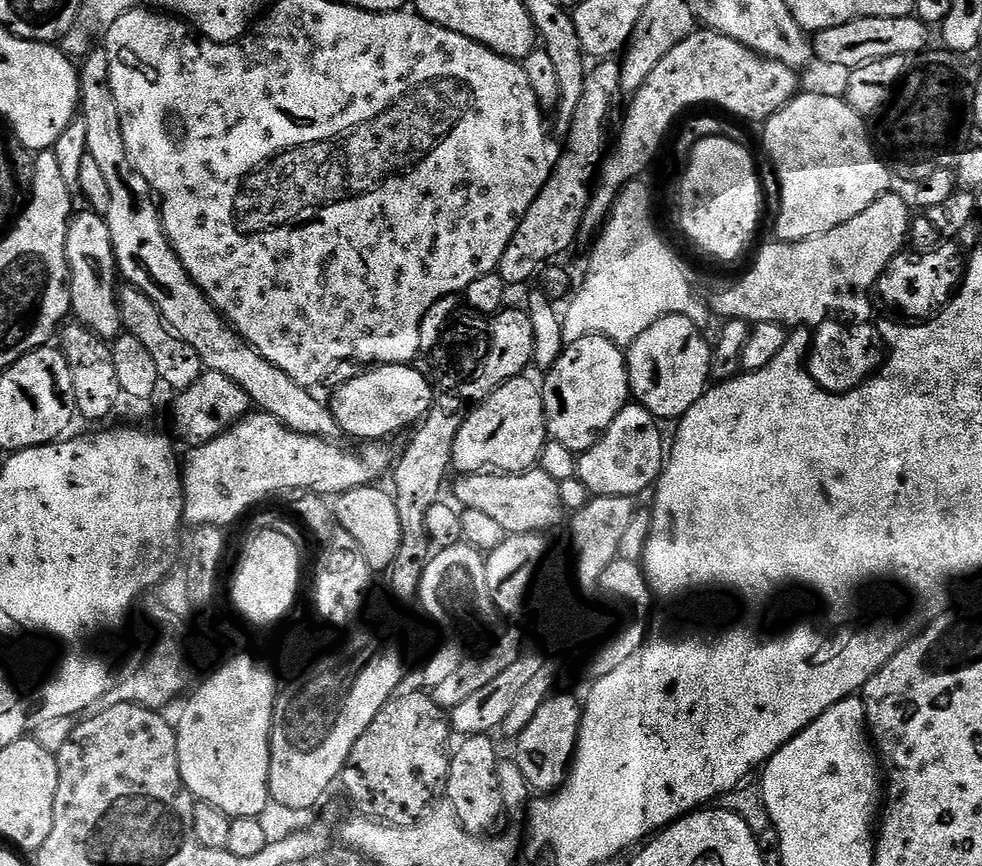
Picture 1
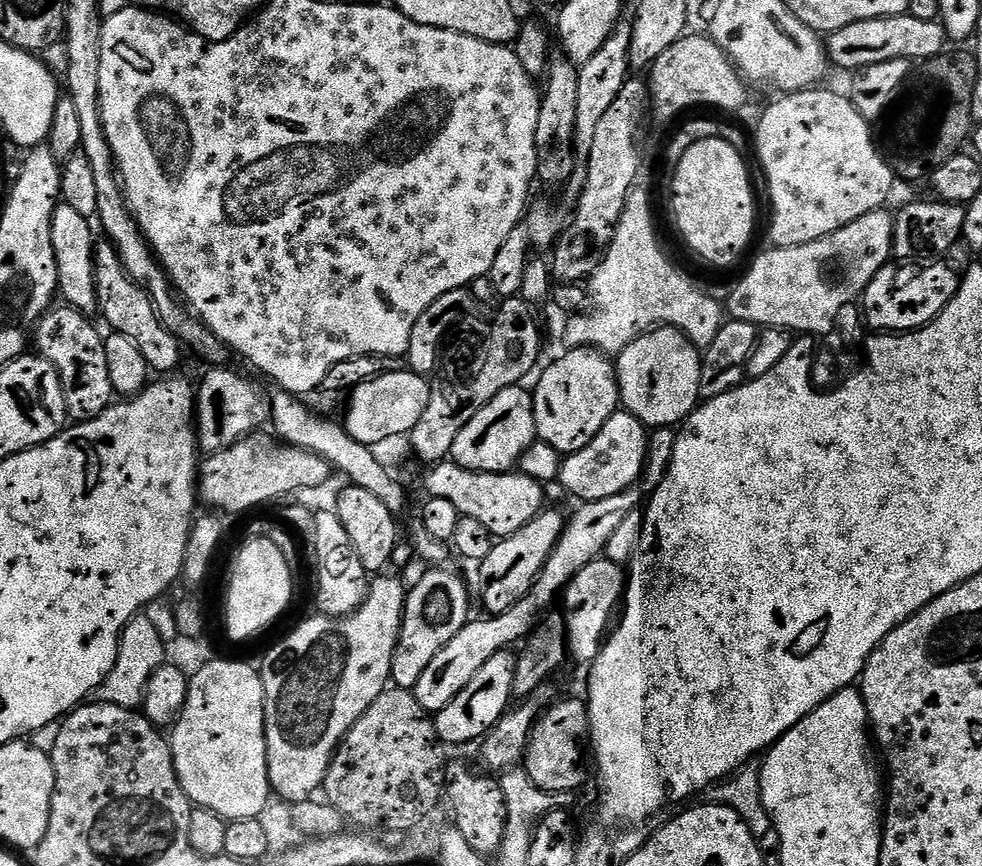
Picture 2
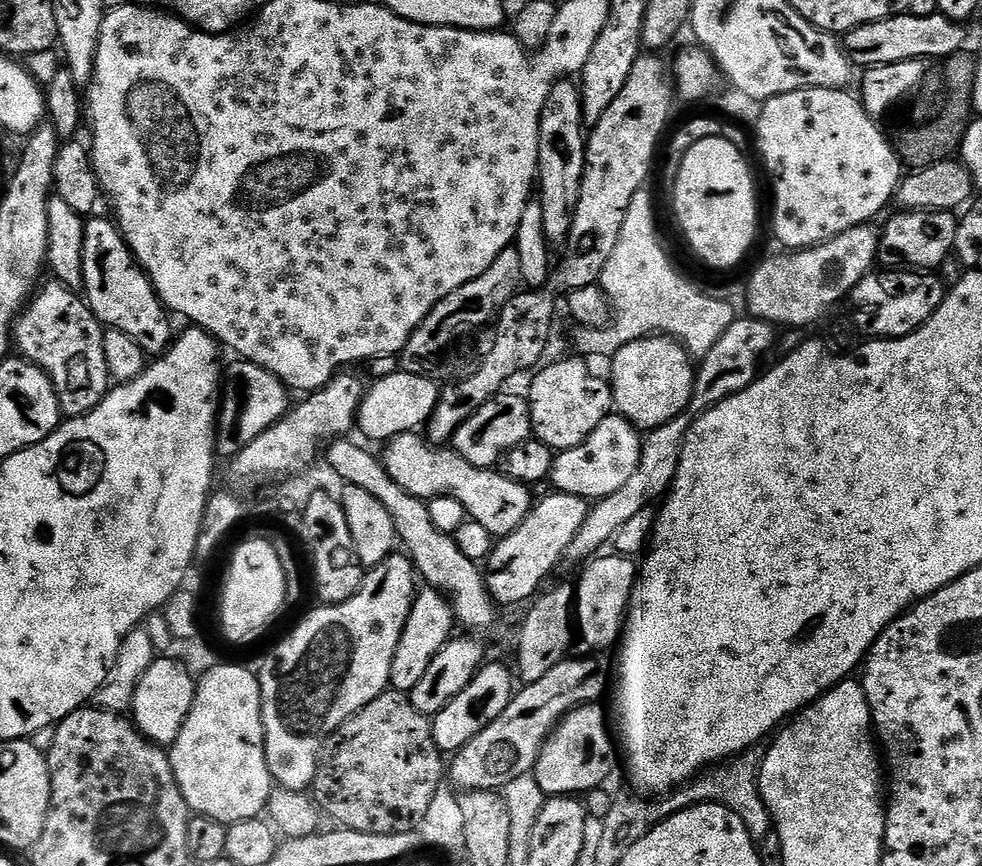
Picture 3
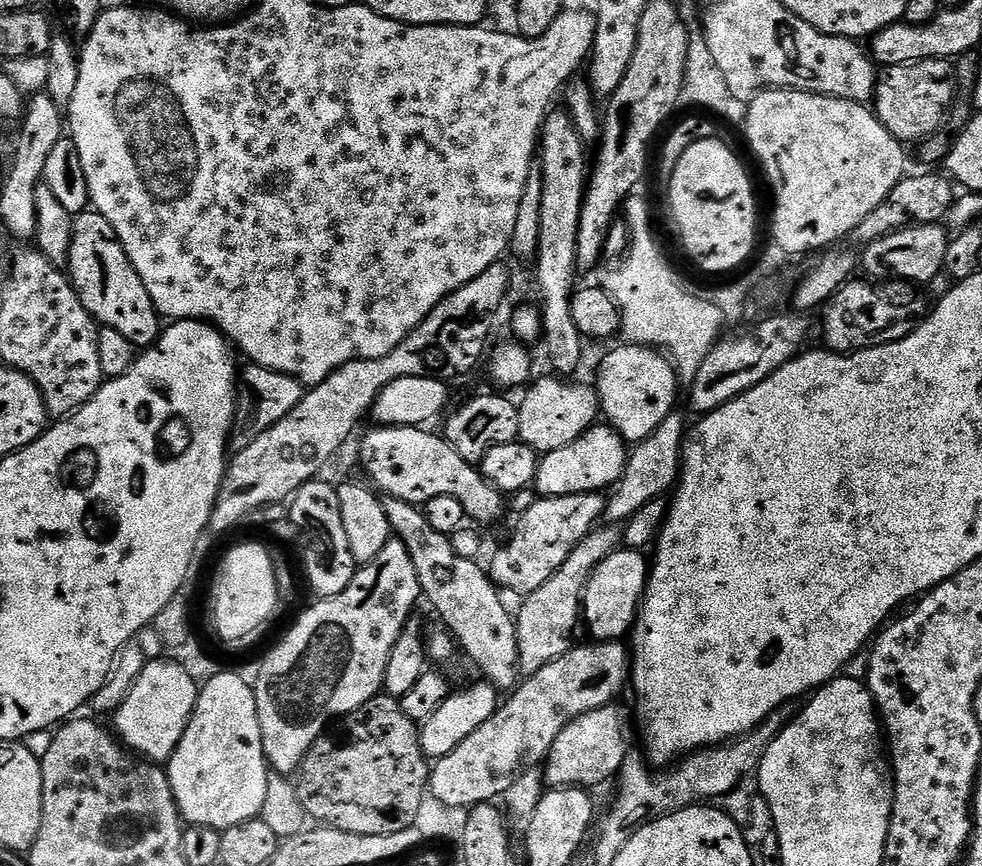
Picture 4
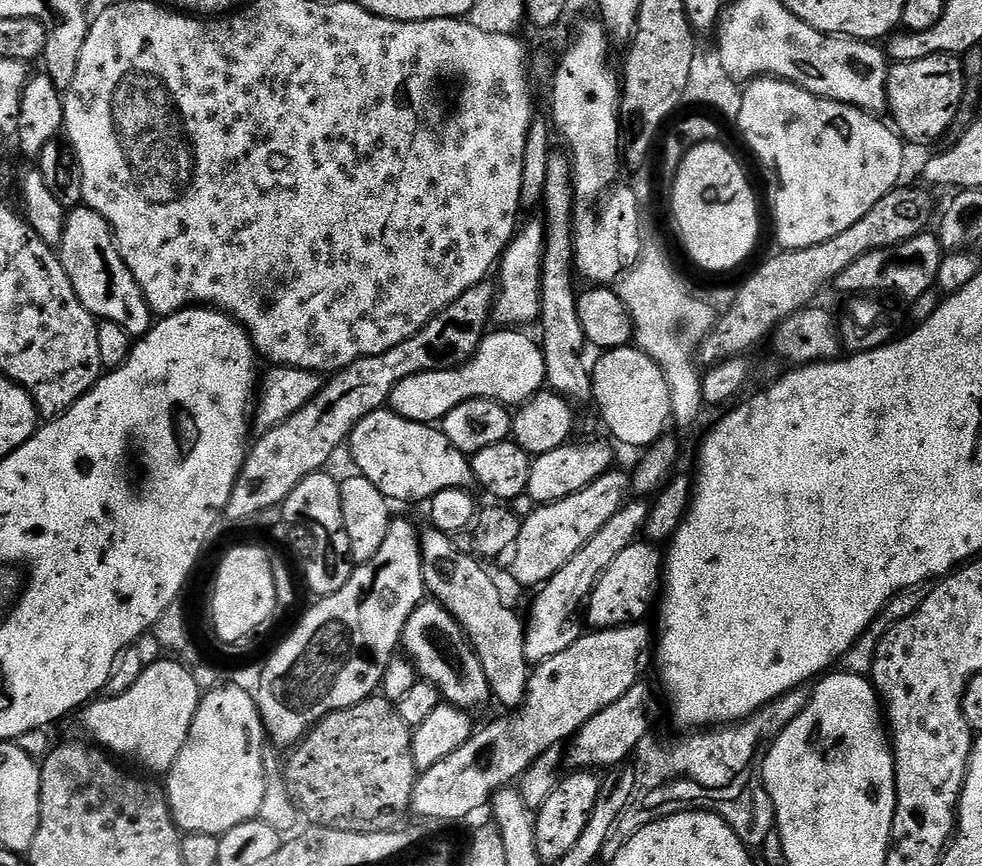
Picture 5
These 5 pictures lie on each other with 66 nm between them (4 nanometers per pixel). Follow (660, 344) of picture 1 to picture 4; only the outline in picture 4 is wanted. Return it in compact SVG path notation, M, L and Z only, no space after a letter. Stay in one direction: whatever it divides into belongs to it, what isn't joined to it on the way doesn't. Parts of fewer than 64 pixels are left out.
M624 344L619 347L613 352L605 354L604 361L600 364L600 373L597 374L596 381L594 381L594 387L600 398L603 419L615 428L625 441L643 442L647 440L651 432L658 430L658 426L662 426L662 422L667 420L668 415L677 407L678 373L673 361L657 349L645 348L643 344Z

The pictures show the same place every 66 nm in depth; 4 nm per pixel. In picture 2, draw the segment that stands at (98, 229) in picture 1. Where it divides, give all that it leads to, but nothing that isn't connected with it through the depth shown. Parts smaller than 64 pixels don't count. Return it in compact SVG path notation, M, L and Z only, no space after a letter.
M63 202L57 203L52 215L52 241L54 254L58 262L59 295L64 296L65 305L76 308L79 312L92 314L101 307L98 291L98 265L95 261L98 251L98 240L92 237L93 221L89 217L78 214L74 206Z

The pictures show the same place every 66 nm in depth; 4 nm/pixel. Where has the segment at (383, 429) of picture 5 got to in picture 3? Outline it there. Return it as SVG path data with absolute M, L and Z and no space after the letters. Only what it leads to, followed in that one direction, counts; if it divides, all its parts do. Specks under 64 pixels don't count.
M404 432L394 436L383 445L382 463L386 474L410 494L425 502L449 496L462 502L467 519L486 526L494 538L509 536L526 518L532 509L534 496L531 496L529 485L519 484L505 476L503 471L492 468L479 468L448 446L433 446L423 435L416 432Z

